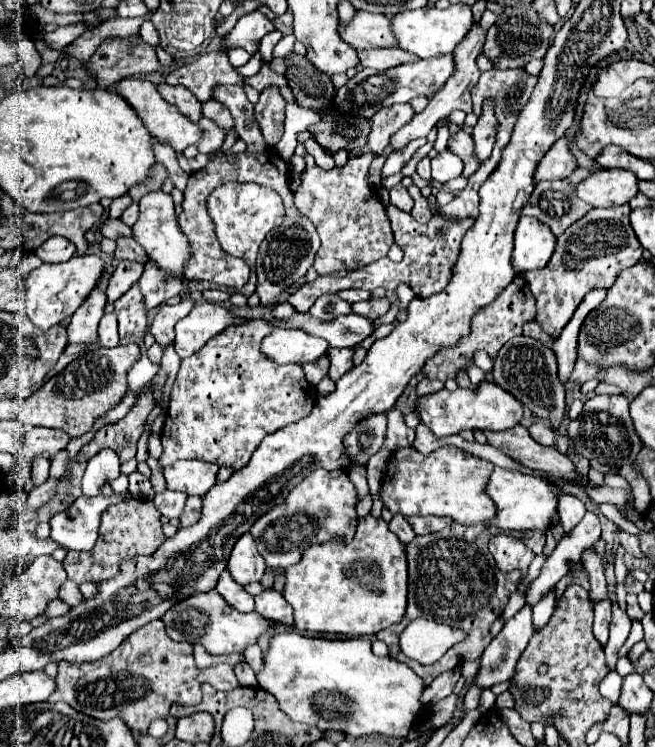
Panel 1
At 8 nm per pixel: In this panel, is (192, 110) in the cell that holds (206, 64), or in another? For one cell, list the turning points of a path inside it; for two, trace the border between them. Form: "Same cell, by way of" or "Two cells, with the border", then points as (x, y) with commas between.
Two cells, with the border (166, 83), (170, 86), (186, 87), (191, 93), (193, 93), (195, 97), (197, 97), (197, 99), (202, 104)

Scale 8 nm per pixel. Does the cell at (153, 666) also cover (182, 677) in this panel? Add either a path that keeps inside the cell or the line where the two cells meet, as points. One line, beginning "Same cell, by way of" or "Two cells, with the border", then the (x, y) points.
Same cell, by way of (168, 668)

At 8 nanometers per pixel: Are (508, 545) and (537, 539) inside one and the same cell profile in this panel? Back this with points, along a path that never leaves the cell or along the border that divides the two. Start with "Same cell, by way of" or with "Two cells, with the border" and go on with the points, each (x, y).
Two cells, with the border (517, 534), (518, 538), (526, 542), (527, 547), (536, 556)

